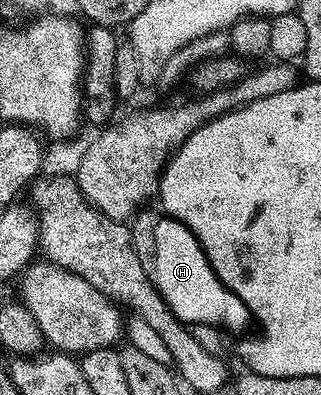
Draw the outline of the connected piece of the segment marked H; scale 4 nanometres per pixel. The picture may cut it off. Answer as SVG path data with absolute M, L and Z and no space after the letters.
M160 218L152 230L150 273L156 290L162 296L162 300L166 300L170 312L174 312L179 322L191 324L193 327L221 326L224 330L246 329L248 322L250 323L246 304L242 304L242 300L233 290L220 283L194 232L190 232L190 228L186 228L186 224L182 224L177 218Z

